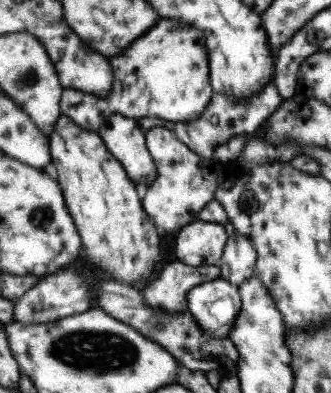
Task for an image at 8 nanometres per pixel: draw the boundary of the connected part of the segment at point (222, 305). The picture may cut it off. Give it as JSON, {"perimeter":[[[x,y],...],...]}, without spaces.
{"perimeter":[[[214,279],[190,289],[188,309],[203,326],[204,334],[226,337],[242,308],[239,288],[227,279]]]}

